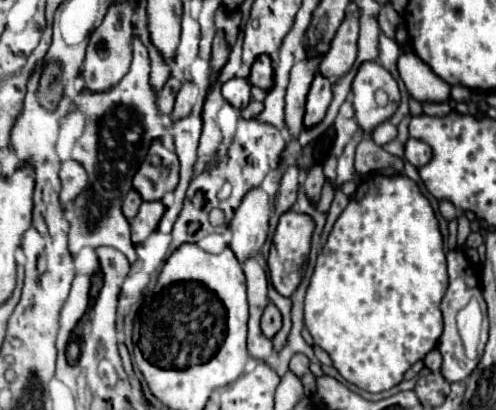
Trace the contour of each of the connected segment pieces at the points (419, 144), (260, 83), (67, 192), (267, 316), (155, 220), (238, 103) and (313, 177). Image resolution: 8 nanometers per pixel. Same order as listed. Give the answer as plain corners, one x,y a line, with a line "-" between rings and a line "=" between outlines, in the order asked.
408,139
406,149
404,149
404,157
406,157
406,161
410,161
418,169
432,159
432,149
424,141
=
260,55
256,59
256,63
252,65
248,81
252,85
264,89
264,91
272,89
272,85
274,85
274,67
272,67
272,59
268,55
=
68,159
68,161
62,163
60,181
62,181
60,199
62,199
62,203
68,203
68,201
72,201
86,187
88,175
86,175
86,169
78,161
=
268,303
262,315
262,333
268,339
272,339
280,331
280,327
282,327
282,315
274,303
=
152,201
152,203
142,203
138,215
130,221
132,227
132,243
138,245
142,243
160,223
164,215
164,205
162,201
=
234,77
234,79
230,79
230,81
226,81
226,83
222,85
222,95
224,95
224,99
226,99
230,105
242,109
242,107
246,107
248,101
250,101
250,85
248,85
246,79
=
314,165
308,169
308,177
304,181
304,191
310,197
310,201
316,203
320,199
320,189
322,189
324,181
326,181
326,177
322,171
322,165

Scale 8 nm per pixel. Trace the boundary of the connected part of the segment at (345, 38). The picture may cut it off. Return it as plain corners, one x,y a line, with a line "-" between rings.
354,9
350,15
346,15
346,19
338,27
334,39
330,41
330,49
322,57
320,67
318,67
318,71
324,77
328,77
330,81
340,79
354,65
356,53
358,53
358,45
356,45
358,25
360,25
360,11

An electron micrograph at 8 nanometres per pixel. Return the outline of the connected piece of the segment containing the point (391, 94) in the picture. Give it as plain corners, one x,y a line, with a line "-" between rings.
366,61
360,65
352,83
352,93
356,121
366,133
388,121
400,103
398,83
378,61

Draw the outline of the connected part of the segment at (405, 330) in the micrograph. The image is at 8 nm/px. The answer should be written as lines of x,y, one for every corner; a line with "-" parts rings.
370,173
336,219
328,241
318,255
306,291
304,323
314,343
330,355
334,367
348,383
370,393
380,393
398,385
406,369
436,347
442,333
440,301
446,287
446,255
430,201
406,175
384,177

